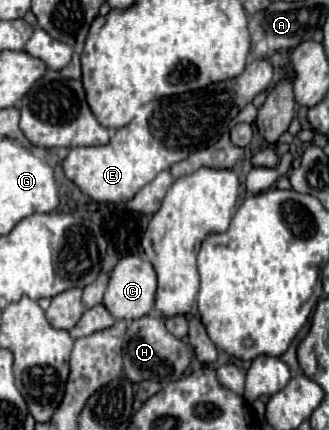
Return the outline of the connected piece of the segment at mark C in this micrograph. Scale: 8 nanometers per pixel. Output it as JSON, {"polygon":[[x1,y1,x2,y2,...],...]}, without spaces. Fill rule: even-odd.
{"polygon":[[124,256,110,274,108,288,104,292,104,306,116,320,136,320,146,316,154,308,156,300,156,272,148,260,138,256]]}

